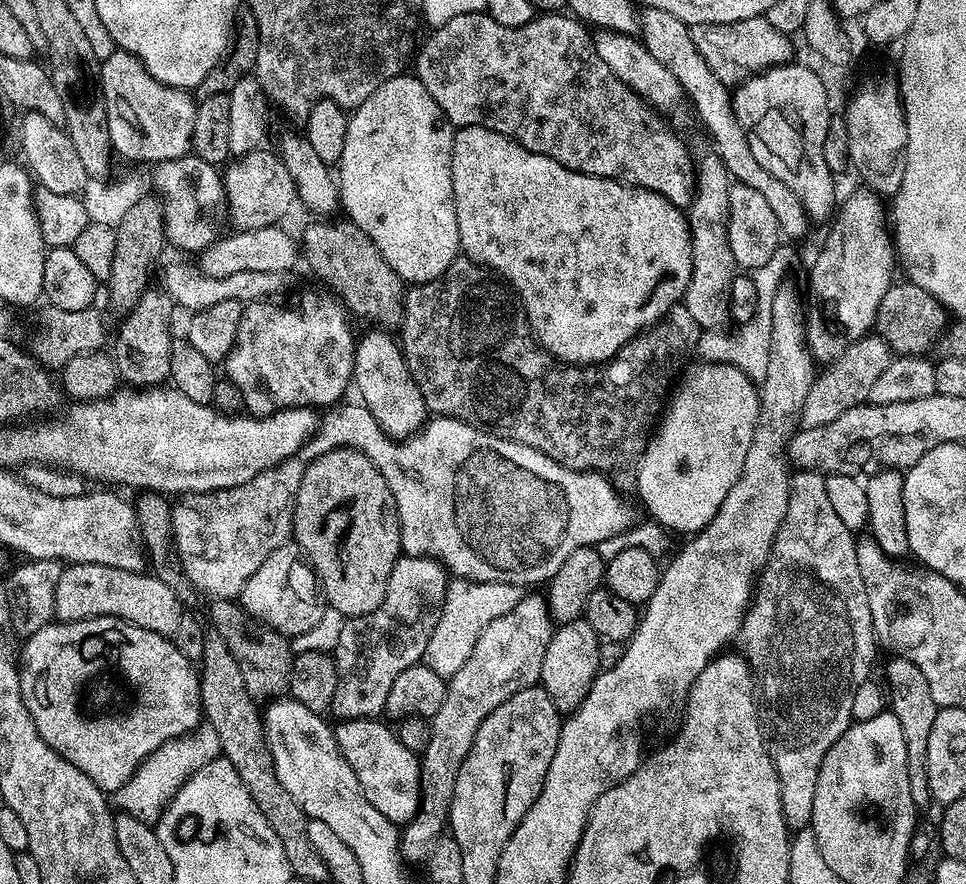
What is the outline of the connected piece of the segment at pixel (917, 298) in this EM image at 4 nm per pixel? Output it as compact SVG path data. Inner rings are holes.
M894 282L882 294L882 302L878 306L875 335L887 342L893 353L901 356L924 356L930 348L935 349L941 336L950 324L950 313L942 302L934 298L922 286L911 282Z

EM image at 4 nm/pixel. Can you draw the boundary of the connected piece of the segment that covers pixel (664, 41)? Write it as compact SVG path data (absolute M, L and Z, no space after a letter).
M644 8L640 12L640 32L646 50L678 78L682 90L688 95L688 103L692 105L692 111L695 119L704 123L706 131L712 135L714 151L720 157L720 161L726 166L729 177L735 183L754 186L758 194L766 197L766 202L774 209L774 218L778 218L778 226L785 237L804 236L810 227L810 221L802 202L798 202L798 194L786 186L786 182L778 182L770 170L762 170L758 166L758 158L754 158L750 150L748 133L740 124L736 117L736 111L732 105L732 92L729 85L723 84L716 77L714 70L706 66L706 58L698 54L698 46L694 46L692 37L692 28L682 23L674 14L666 14L666 10L654 10L653 8Z

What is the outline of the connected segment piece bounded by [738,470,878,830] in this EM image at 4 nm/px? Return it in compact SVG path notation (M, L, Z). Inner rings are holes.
M796 470L790 476L790 502L774 538L772 553L755 585L748 612L740 627L739 651L752 667L762 705L764 743L782 790L782 814L789 829L807 828L814 814L814 790L830 746L853 723L854 690L872 673L876 631L872 625L862 570L858 570L857 537L838 519L826 496L824 476L815 470Z

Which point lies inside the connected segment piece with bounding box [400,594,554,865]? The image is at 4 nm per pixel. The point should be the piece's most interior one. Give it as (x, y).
(508, 656)

